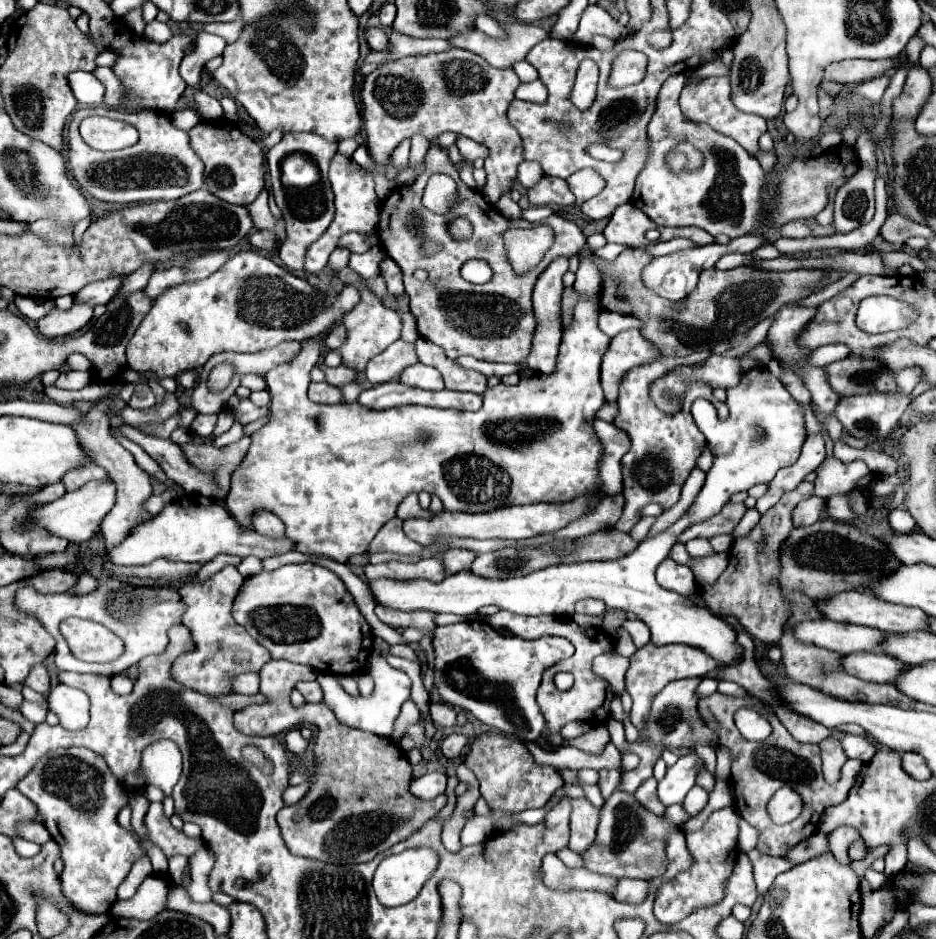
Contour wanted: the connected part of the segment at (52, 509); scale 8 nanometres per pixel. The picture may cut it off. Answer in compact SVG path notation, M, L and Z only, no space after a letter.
M110 478L92 480L86 486L80 486L78 490L66 492L62 498L54 500L52 504L46 504L40 510L36 510L30 518L30 522L44 526L46 530L50 530L56 536L62 536L70 542L80 544L80 542L90 540L96 534L96 530L100 528L104 516L112 510L114 502L116 502L116 484Z

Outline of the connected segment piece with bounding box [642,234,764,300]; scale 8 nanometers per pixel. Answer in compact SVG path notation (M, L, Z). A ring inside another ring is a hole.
M748 234L748 236L740 236L740 238L734 238L730 240L728 244L706 244L706 246L698 246L698 248L692 248L692 250L682 250L682 252L676 252L676 254L670 254L670 256L654 257L654 260L646 266L646 270L642 272L644 276L644 284L654 290L656 294L672 294L672 300L682 300L686 294L690 294L698 282L698 276L702 270L706 268L712 268L720 256L724 254L730 254L730 252L740 252L740 254L746 254L746 252L752 252L756 250L758 246L764 244L764 238L762 236L754 236L754 234Z

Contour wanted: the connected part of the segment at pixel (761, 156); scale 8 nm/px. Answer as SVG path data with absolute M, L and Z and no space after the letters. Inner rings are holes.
M762 150L762 152L758 152L758 154L752 154L752 156L756 156L756 158L758 158L760 166L762 166L766 172L772 172L772 168L774 168L774 164L776 164L776 156L774 156L772 152L766 152L766 150Z

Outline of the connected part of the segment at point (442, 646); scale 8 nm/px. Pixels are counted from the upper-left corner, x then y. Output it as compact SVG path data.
M484 620L438 626L434 632L432 648L434 648L434 688L438 690L440 698L450 706L460 706L462 710L468 710L472 716L476 716L490 728L496 728L502 734L516 734L516 738L524 742L536 742L546 728L546 720L536 706L536 690L540 686L542 672L554 662L570 658L574 654L574 646L566 638L546 636L540 640L522 640L516 636L502 636L494 632L494 628L488 626Z

